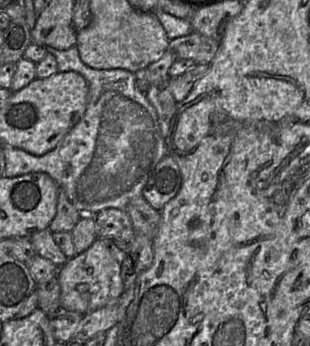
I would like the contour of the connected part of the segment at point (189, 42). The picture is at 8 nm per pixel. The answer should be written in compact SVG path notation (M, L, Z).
M193 32L170 40L168 50L172 51L177 59L192 59L196 63L209 64L218 48L218 40Z

